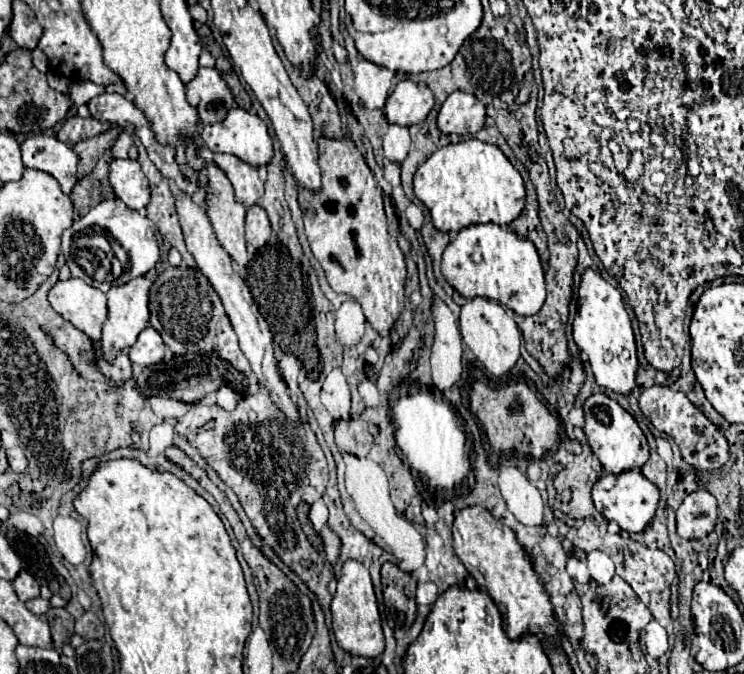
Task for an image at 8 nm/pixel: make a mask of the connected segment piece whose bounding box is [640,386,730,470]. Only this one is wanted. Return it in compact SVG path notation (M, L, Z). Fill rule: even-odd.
M652 386L646 388L640 396L640 410L646 418L650 418L650 422L656 426L656 430L666 432L668 436L672 436L676 440L676 444L680 446L682 458L698 468L698 470L720 470L728 458L728 440L724 438L724 434L720 432L718 426L714 426L688 398L684 392L676 392L670 390L666 386Z

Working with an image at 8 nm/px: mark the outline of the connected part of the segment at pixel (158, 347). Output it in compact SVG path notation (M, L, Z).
M152 326L144 328L136 344L128 350L128 356L134 364L140 364L140 366L150 366L160 362L164 358L164 342L160 334Z

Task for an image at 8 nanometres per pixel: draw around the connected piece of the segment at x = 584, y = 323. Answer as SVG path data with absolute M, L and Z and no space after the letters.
M586 270L578 292L578 314L574 318L574 340L582 352L588 354L596 382L616 394L628 396L636 386L636 342L630 316L624 308L622 294L610 286L600 272Z

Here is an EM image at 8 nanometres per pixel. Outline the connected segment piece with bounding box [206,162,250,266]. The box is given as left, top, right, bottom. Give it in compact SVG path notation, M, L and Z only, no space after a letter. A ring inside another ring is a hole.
M214 162L208 164L206 176L210 182L210 196L206 200L206 214L212 222L214 234L218 242L226 248L226 252L240 264L246 266L250 256L246 252L244 242L244 214L246 206L236 202L232 182L226 172L220 170Z

